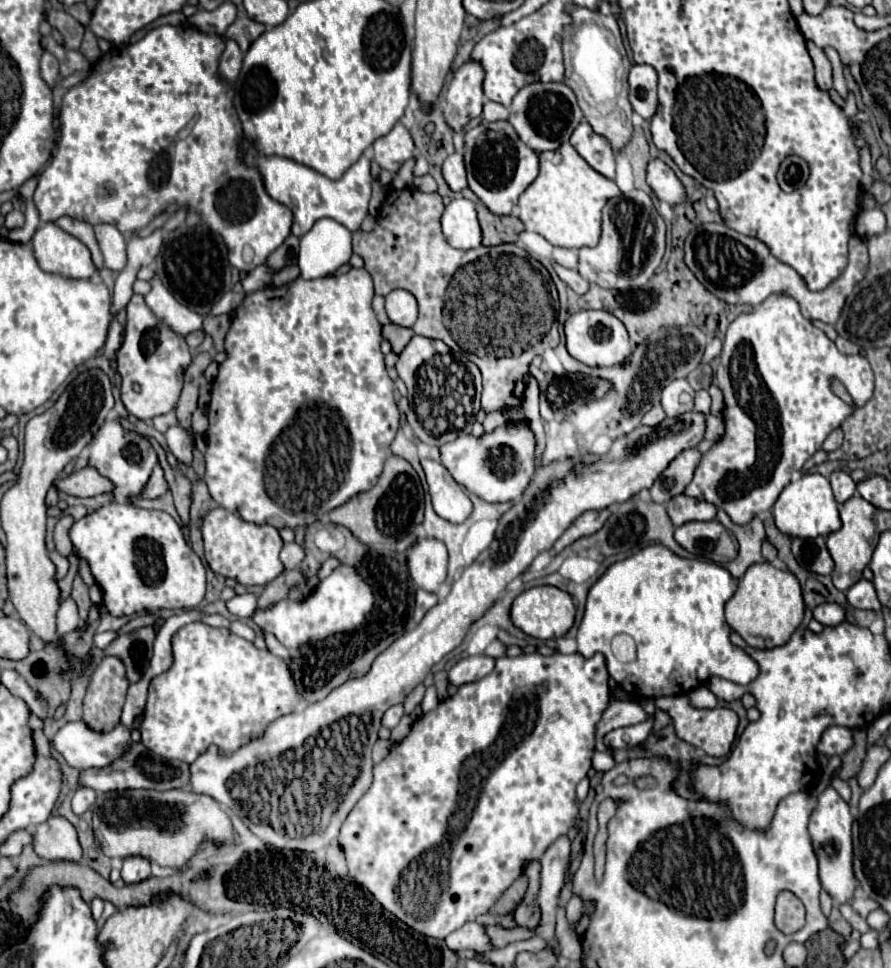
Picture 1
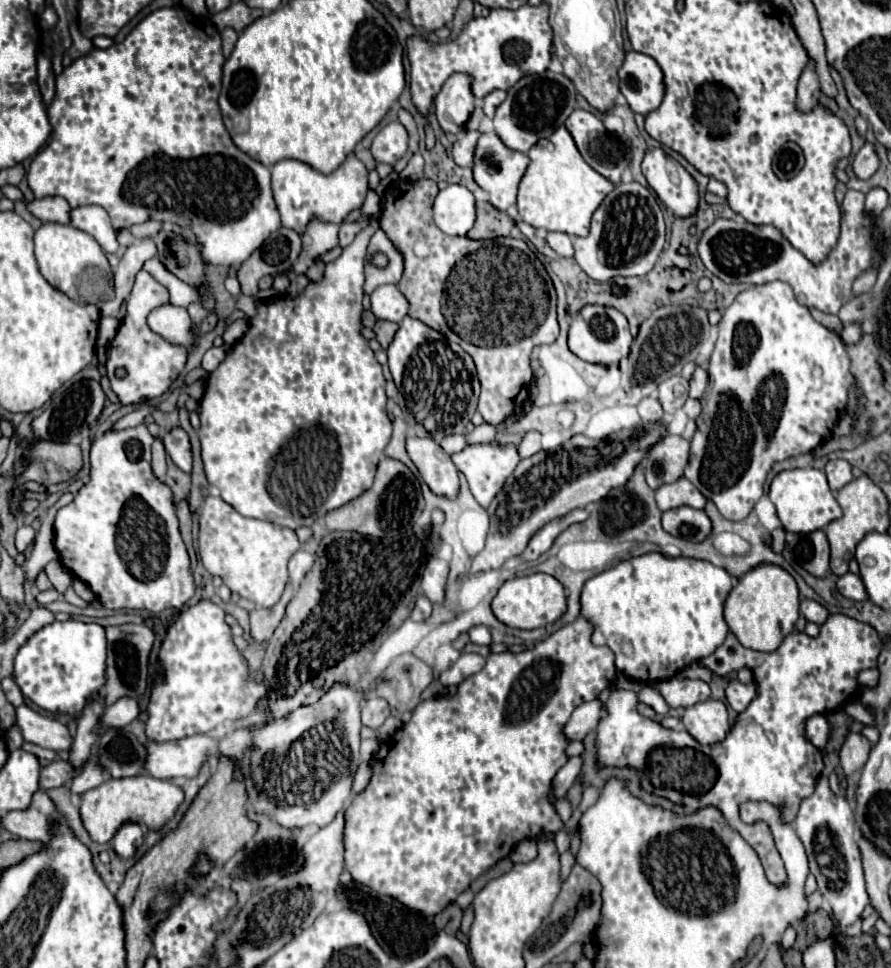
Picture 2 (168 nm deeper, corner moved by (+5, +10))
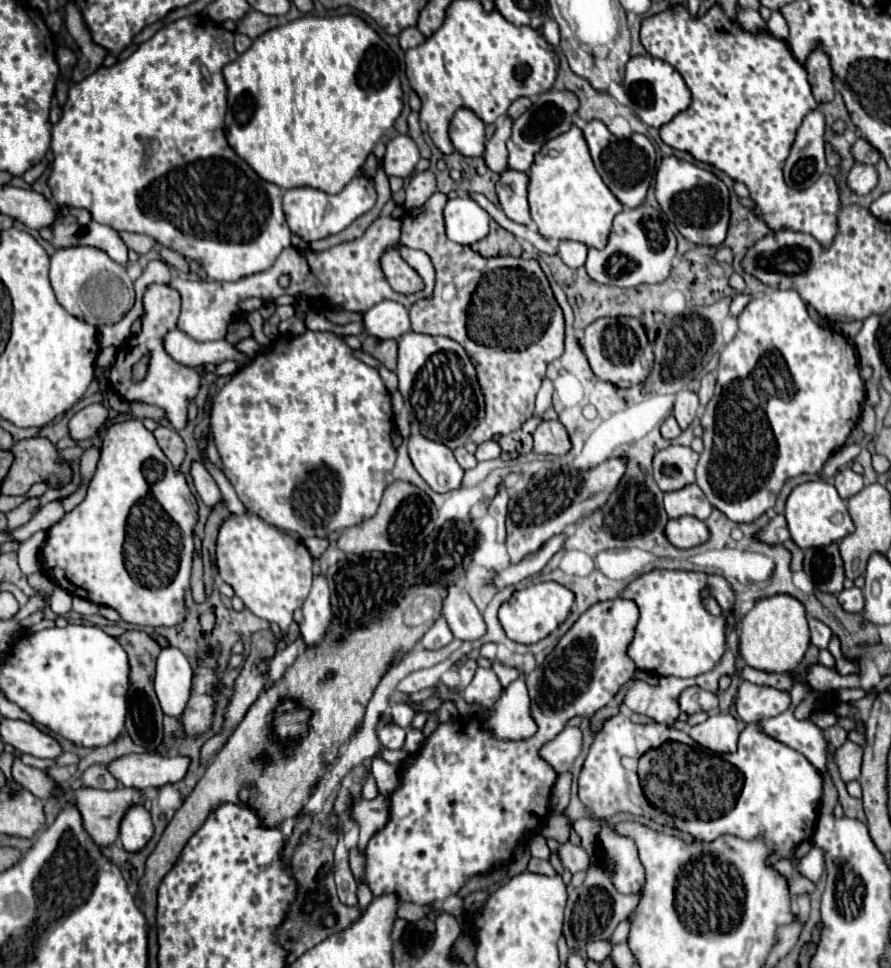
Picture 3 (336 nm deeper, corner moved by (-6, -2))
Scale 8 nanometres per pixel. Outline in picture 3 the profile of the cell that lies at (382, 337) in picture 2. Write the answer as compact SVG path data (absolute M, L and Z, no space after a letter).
M365 335L363 339L365 353L379 359L389 371L395 371L397 367L397 341L395 339L375 339L373 335Z

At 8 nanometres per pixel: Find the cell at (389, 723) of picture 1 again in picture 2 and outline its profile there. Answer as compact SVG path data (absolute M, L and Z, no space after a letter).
M370 697L362 707L362 725L378 731L378 727L388 719L390 707L380 697Z

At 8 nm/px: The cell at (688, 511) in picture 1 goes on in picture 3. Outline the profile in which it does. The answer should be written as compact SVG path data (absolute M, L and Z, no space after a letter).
M693 483L679 491L665 493L665 511L671 519L683 517L683 515L693 515L693 517L705 521L711 515L713 507L707 501L707 497L703 495L703 491Z

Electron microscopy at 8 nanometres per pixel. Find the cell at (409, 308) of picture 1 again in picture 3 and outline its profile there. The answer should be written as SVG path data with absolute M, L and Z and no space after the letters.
M381 301L373 309L365 311L363 325L367 333L377 339L399 339L411 331L409 311L395 301Z

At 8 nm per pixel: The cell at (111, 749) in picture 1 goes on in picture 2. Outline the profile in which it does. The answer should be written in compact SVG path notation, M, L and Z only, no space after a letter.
M20 705L16 709L16 725L28 743L54 751L68 751L72 745L72 737L66 725L32 711L28 705Z

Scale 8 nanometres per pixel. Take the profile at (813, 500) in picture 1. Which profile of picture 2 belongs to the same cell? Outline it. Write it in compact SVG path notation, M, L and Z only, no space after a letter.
M814 467L778 473L770 485L768 497L778 511L782 527L786 531L792 531L792 533L812 533L816 529L824 529L828 523L842 517L842 509L836 503L834 493L828 487L824 471L814 469Z

